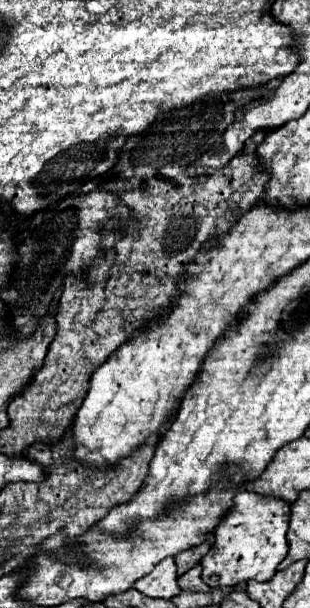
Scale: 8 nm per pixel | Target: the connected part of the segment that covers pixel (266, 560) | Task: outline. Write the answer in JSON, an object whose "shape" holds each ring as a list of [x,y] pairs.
{"shape":[[[239,491],[233,497],[233,507],[221,517],[215,527],[215,543],[201,559],[203,581],[209,587],[227,587],[241,581],[267,581],[275,575],[277,565],[287,555],[287,527],[291,503],[277,497],[261,497],[249,491]]]}

